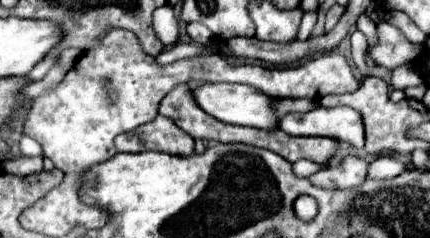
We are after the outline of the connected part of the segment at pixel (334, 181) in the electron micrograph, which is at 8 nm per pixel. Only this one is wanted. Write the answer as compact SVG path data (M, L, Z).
M346 158L338 166L326 166L308 180L318 188L356 188L366 180L368 163L360 158Z

